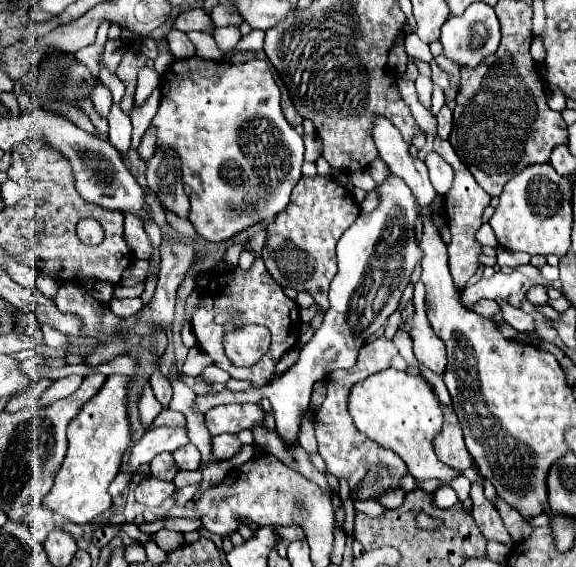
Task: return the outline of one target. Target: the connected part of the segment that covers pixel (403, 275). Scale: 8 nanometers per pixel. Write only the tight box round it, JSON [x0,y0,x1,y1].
[262,175,422,445]

